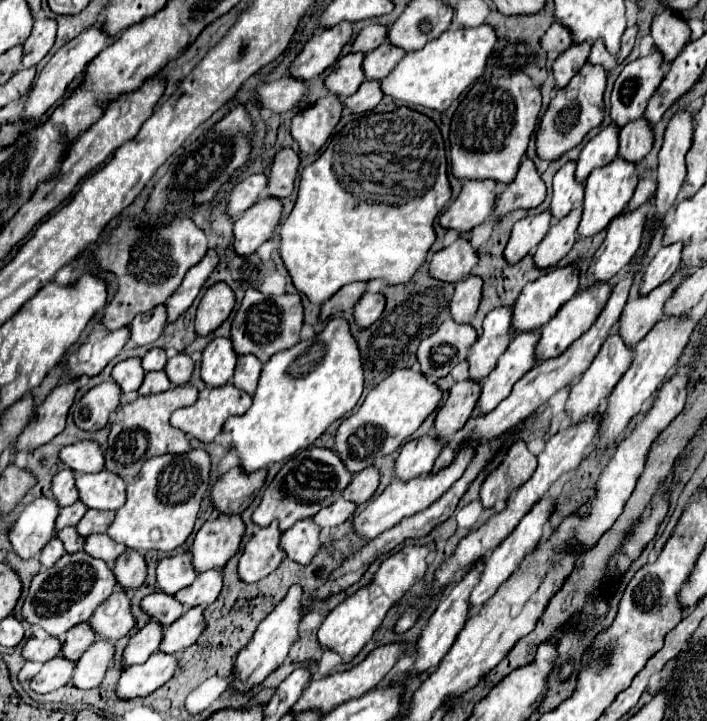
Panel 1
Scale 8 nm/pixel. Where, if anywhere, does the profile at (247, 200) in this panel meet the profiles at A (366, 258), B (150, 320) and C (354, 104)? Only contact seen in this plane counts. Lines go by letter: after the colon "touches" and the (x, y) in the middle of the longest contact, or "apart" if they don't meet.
A: apart
B: apart
C: apart

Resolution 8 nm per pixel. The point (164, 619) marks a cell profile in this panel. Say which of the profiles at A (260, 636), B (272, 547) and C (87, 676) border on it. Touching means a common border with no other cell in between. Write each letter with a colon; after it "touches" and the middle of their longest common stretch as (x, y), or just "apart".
A: apart
B: apart
C: apart

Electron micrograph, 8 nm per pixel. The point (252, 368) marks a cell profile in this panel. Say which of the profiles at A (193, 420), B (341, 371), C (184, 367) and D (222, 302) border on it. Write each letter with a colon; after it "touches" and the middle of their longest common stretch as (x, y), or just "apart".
A: touches (240, 390)
B: touches (258, 379)
C: apart
D: apart

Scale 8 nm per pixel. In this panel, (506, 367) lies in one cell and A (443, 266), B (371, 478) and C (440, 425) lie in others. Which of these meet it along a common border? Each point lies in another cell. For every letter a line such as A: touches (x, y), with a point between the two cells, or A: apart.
A: apart
B: apart
C: touches (477, 399)

